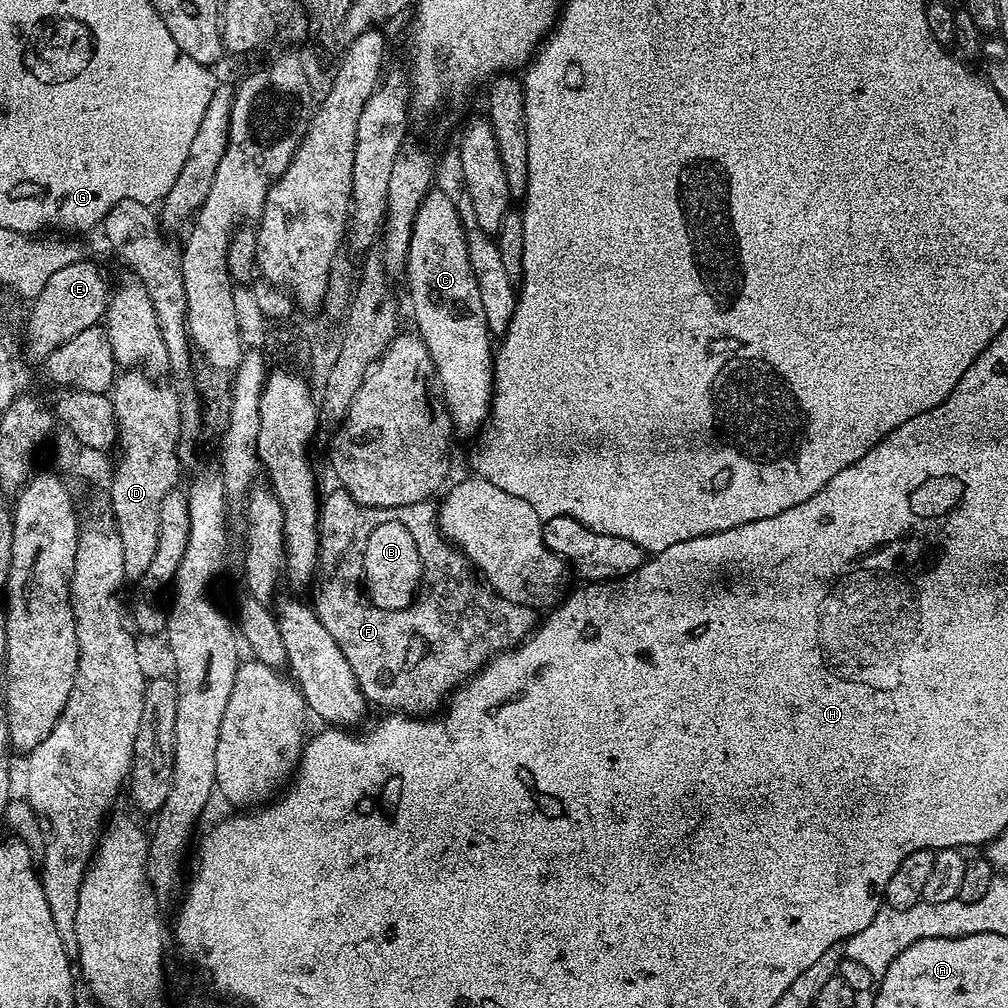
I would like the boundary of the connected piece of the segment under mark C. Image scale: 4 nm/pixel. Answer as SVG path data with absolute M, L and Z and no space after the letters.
M429 191L418 206L414 226L410 234L410 246L406 261L406 281L412 291L412 316L416 319L415 331L426 342L430 358L436 367L436 379L440 395L448 408L448 417L457 429L475 433L482 422L487 421L492 407L492 366L494 363L494 336L488 331L486 310L482 310L482 298L478 295L478 282L474 270L470 270L470 254L466 242L464 223L456 208L456 200L444 192Z

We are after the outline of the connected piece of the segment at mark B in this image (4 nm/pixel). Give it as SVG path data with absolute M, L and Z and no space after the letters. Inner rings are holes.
M384 520L374 526L374 530L370 530L370 538L366 538L364 547L362 587L374 606L390 610L410 606L416 599L423 574L416 533L407 524L397 520Z

